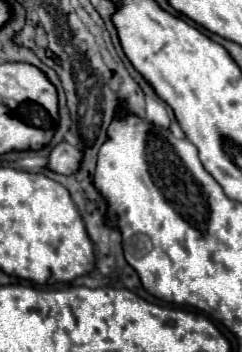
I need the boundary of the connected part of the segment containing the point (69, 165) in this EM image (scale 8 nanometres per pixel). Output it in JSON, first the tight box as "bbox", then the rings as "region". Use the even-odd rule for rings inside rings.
{"bbox":[48,142,82,174],"region":[[[60,142],[50,150],[48,168],[58,174],[72,174],[78,170],[80,158],[82,158],[82,154],[78,152],[78,148],[74,148],[66,142]]]}

